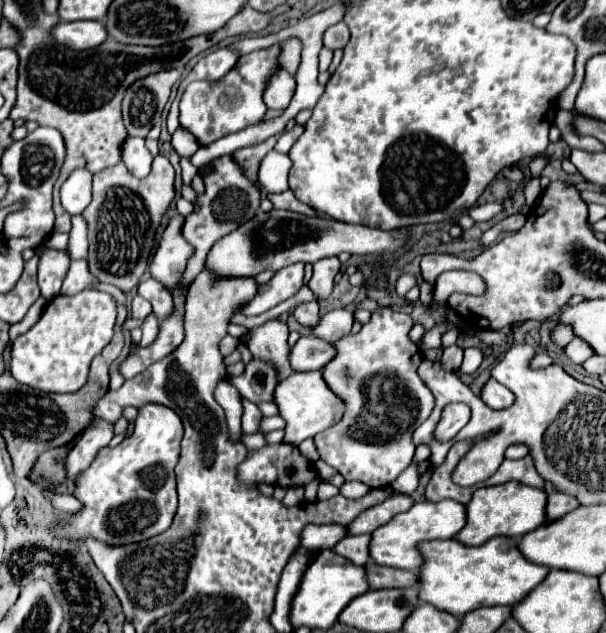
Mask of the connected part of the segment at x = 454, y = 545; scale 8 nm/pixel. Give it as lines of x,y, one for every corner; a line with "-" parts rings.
491,537
479,547
469,547
457,539
437,539
421,543
425,565
419,571
421,601
433,603
453,615
465,615
479,607
493,605
517,605
521,603
539,583
545,581
549,567
535,565
523,557
517,547
517,539

